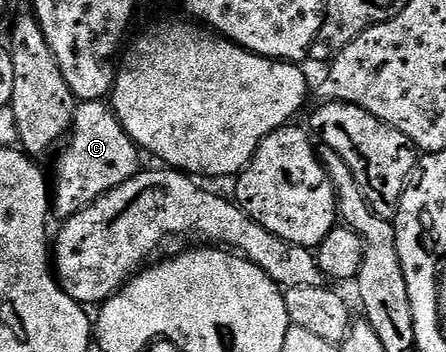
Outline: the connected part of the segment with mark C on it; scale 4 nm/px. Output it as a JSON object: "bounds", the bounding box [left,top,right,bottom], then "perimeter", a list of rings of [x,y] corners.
{"bounds":[54,100,142,218],"perimeter":[[[81,100],[77,103],[70,135],[63,148],[64,153],[56,164],[56,184],[54,180],[54,212],[60,218],[86,210],[86,206],[122,186],[122,182],[132,179],[142,168],[141,149],[129,138],[120,119],[104,100]]]}

